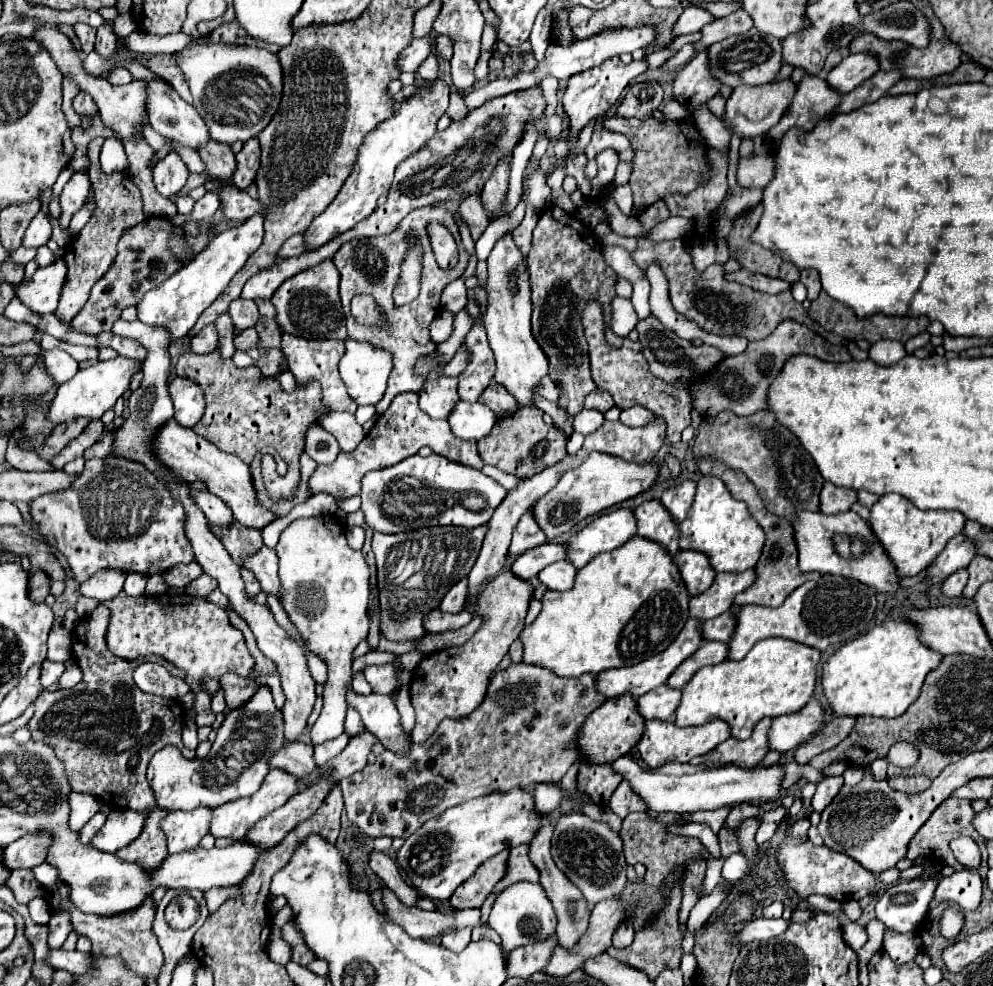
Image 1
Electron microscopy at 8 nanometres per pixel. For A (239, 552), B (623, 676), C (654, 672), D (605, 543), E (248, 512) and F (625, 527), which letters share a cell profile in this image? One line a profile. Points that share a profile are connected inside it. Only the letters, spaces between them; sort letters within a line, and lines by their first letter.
A
B C
D F
E

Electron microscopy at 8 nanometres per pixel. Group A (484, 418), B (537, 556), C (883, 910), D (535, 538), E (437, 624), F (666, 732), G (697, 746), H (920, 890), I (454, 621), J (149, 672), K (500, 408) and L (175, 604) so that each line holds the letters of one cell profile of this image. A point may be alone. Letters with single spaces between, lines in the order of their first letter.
A
B
C H
D
E I
F G
J
K
L

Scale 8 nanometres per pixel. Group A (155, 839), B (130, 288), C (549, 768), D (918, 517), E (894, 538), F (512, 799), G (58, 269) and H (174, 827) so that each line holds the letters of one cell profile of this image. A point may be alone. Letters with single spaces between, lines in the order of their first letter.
A
B
C
D E
F
G
H

